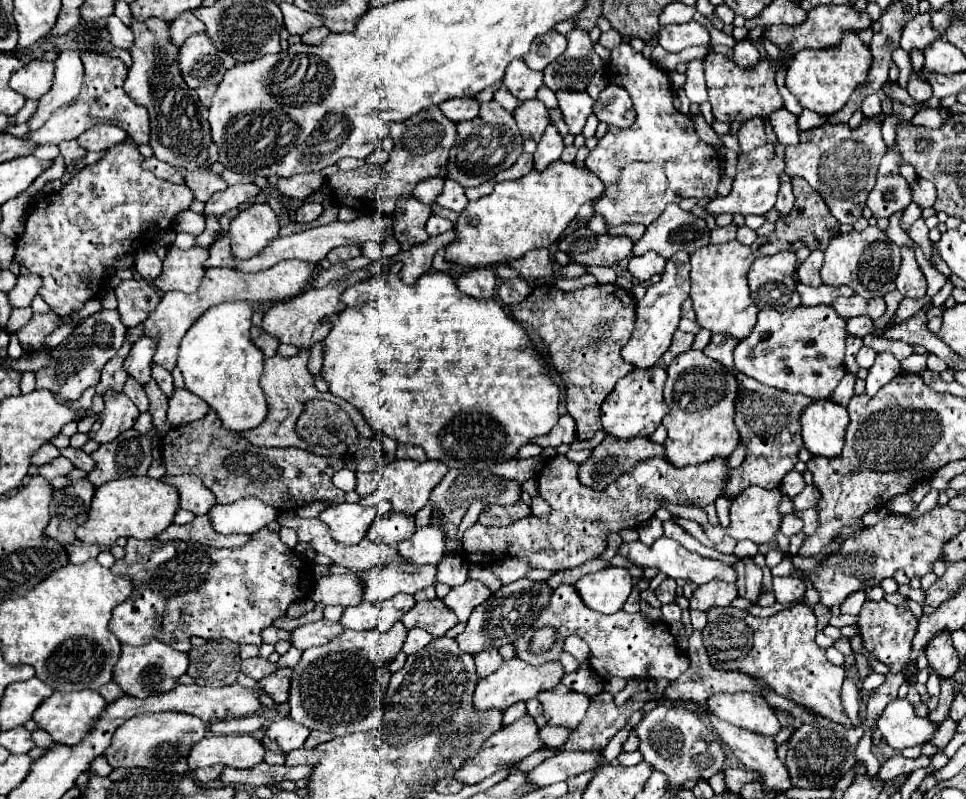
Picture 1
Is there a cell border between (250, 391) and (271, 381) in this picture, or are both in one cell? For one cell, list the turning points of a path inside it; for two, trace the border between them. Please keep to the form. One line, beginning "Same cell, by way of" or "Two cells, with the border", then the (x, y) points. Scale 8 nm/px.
Two cells, with the border (239, 433), (257, 428), (266, 417), (268, 411), (267, 398), (262, 388), (260, 388), (260, 378), (263, 374), (265, 359)

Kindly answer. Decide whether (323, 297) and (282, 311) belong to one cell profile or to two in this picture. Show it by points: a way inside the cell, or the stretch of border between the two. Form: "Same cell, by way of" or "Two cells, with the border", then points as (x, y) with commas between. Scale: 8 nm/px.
Same cell, by way of (302, 307)

